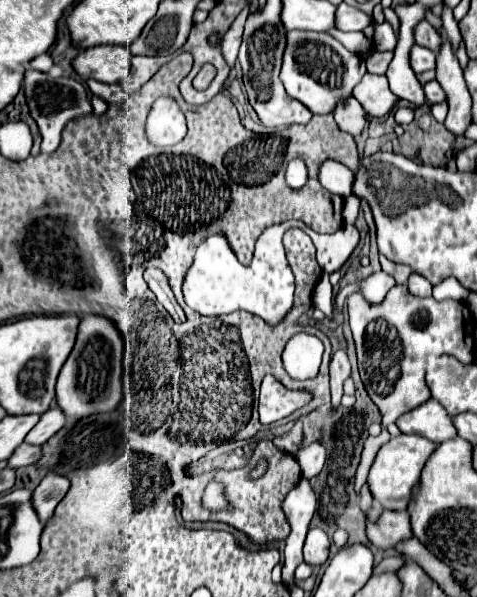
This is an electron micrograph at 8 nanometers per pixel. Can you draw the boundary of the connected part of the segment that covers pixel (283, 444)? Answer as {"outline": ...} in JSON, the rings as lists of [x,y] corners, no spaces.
{"outline":[[[295,421],[293,429],[281,437],[275,437],[275,447],[281,449],[283,453],[289,453],[289,455],[295,455],[299,451],[299,445],[301,445],[301,439],[303,439],[303,433],[301,433],[301,421]]]}

